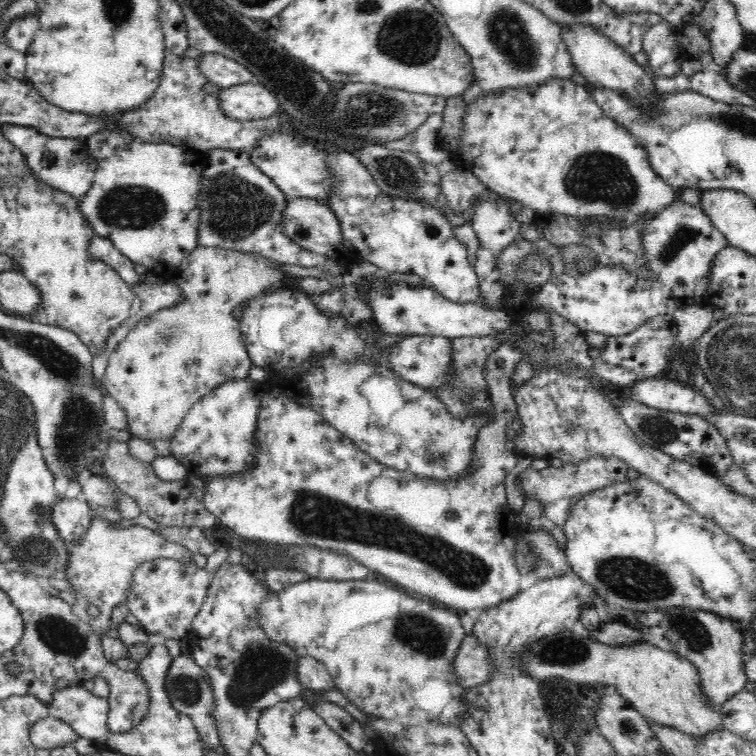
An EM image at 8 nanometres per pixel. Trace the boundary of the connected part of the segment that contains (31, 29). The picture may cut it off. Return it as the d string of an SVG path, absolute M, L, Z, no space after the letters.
M40 10L17 16L8 23L5 30L5 43L10 48L24 54L40 30L42 30Z

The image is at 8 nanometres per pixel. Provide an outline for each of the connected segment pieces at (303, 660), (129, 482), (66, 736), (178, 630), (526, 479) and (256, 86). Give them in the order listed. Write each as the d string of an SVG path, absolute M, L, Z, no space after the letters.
M300 657L298 660L298 681L304 689L324 693L335 689L335 683L324 663L310 657Z
M112 438L110 447L101 456L101 466L110 482L113 482L123 494L134 498L140 505L141 512L147 514L160 525L166 526L198 526L207 530L216 524L216 517L203 503L203 490L190 486L187 479L162 480L156 476L151 463L134 459L130 454L128 441L121 442Z
M56 717L37 721L29 731L32 744L36 748L52 750L58 746L75 743L79 738L70 724Z
M156 558L140 564L134 570L126 603L144 632L184 640L190 635L193 622L204 604L210 582L212 575L205 568L199 568L196 564L182 564L173 558Z
M594 455L577 463L565 462L560 468L548 466L542 470L535 470L529 467L517 475L515 484L524 497L529 496L542 503L543 513L548 520L562 526L566 522L569 508L575 505L583 494L591 493L603 486L613 485L615 482L624 482L628 469L626 462L618 457Z
M247 82L222 89L217 95L220 108L232 120L264 120L280 111L278 99L260 82Z

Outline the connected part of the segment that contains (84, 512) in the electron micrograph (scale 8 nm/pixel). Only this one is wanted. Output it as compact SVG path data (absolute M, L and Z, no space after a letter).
M82 497L64 498L55 502L54 508L52 508L52 523L62 540L73 545L84 538L86 530L92 524L91 508L92 505Z

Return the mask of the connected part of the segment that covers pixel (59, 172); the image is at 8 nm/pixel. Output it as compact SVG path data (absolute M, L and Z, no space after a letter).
M1 124L3 135L22 151L28 169L34 172L34 177L40 183L60 190L76 200L88 193L94 182L96 164L92 161L86 149L86 139L81 138L52 138L40 131L26 126Z

